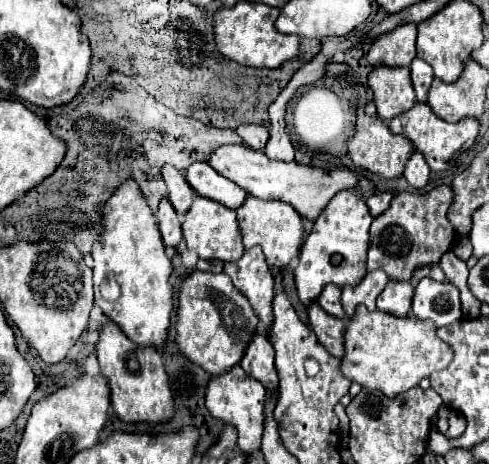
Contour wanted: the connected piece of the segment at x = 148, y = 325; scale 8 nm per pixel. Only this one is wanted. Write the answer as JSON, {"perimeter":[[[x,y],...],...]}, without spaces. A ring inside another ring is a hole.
{"perimeter":[[[126,180],[124,186],[116,188],[104,206],[102,228],[104,232],[92,248],[96,304],[132,342],[142,348],[164,350],[174,310],[174,290],[168,282],[172,262],[164,252],[156,218],[136,182]]]}

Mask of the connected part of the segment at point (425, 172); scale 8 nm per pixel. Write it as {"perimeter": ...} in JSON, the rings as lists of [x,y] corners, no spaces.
{"perimeter":[[[414,152],[408,160],[408,166],[404,170],[404,178],[412,188],[424,188],[430,180],[430,166],[426,164],[424,156],[420,152]]]}

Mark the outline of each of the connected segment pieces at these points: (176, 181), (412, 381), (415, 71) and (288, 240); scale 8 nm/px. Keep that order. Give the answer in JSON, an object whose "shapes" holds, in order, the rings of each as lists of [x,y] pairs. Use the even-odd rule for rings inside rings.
{"shapes":[[[[164,166],[162,176],[164,176],[164,182],[166,182],[168,190],[170,190],[170,204],[172,204],[172,208],[180,216],[184,216],[188,212],[196,192],[192,190],[192,186],[188,186],[188,180],[184,178],[184,172],[176,170],[174,166]]],[[[358,306],[344,334],[346,354],[342,358],[342,372],[362,388],[380,390],[388,398],[394,398],[396,394],[418,386],[420,380],[452,362],[454,352],[438,338],[436,330],[434,322],[420,320],[412,314],[394,316],[382,310],[370,312],[366,306]]],[[[416,58],[410,64],[410,70],[412,70],[412,86],[414,86],[414,92],[416,92],[416,102],[426,102],[430,82],[434,80],[432,68],[424,60]]],[[[248,196],[248,200],[236,210],[238,214],[238,224],[242,228],[242,238],[244,238],[244,246],[252,248],[252,246],[262,246],[268,266],[270,268],[286,268],[290,264],[292,258],[298,256],[302,240],[304,240],[304,226],[302,226],[302,218],[300,214],[296,214],[296,210],[292,210],[292,206],[284,204],[284,202],[266,202],[254,196]]]]}

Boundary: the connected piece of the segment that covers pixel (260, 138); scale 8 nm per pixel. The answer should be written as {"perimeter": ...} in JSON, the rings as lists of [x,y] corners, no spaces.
{"perimeter":[[[254,124],[238,126],[238,128],[236,128],[236,134],[238,134],[252,150],[264,150],[266,140],[268,140],[266,128],[264,128],[264,126],[254,126]]]}

